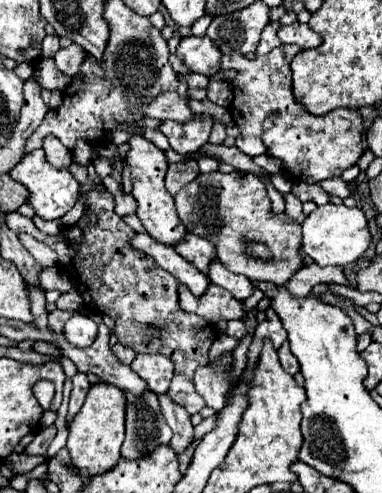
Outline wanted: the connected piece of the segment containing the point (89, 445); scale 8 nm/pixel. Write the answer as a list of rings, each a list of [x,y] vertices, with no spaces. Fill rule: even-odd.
[[[106,382],[90,386],[80,412],[72,418],[70,424],[70,436],[66,446],[70,450],[72,464],[90,476],[114,468],[116,460],[120,458],[120,448],[124,442],[124,418],[126,418],[126,396],[124,392],[120,392],[120,388]]]

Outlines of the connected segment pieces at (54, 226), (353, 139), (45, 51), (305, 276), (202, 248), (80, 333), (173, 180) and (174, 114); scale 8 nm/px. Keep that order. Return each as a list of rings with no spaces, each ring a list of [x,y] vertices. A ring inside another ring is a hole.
[[[34,216],[34,224],[46,234],[58,234],[62,230],[62,220],[60,218],[56,218],[56,220],[42,220],[40,216]]]
[[[280,44],[272,52],[264,56],[256,56],[254,60],[242,54],[228,54],[222,56],[220,72],[232,68],[238,70],[238,76],[228,82],[234,90],[230,112],[240,134],[260,136],[262,142],[266,144],[268,156],[280,158],[286,164],[290,176],[314,184],[332,176],[340,176],[346,168],[358,162],[358,158],[364,152],[364,144],[362,144],[364,124],[360,112],[354,108],[338,108],[328,112],[326,116],[314,116],[302,104],[296,102],[292,94],[290,62],[298,52],[300,48],[296,48],[296,44],[292,46]],[[272,112],[278,112],[278,118],[274,126],[268,132],[264,132],[262,122]]]
[[[46,36],[42,42],[42,58],[52,58],[58,50],[58,36]]]
[[[310,264],[310,266],[304,266],[298,274],[294,274],[286,284],[284,288],[292,294],[292,296],[308,296],[312,292],[312,286],[314,284],[340,284],[348,286],[348,278],[344,276],[344,270],[342,268],[336,268],[336,266],[318,266],[318,264]]]
[[[186,234],[180,244],[176,244],[176,252],[180,256],[184,256],[186,260],[190,260],[200,272],[208,272],[208,264],[210,260],[216,258],[216,250],[214,250],[214,244],[210,240],[204,240],[196,234]]]
[[[74,314],[64,326],[64,336],[76,348],[92,346],[92,342],[96,340],[96,334],[98,334],[98,326],[90,316],[84,316],[84,314]]]
[[[196,160],[170,164],[168,174],[166,174],[166,190],[174,196],[182,186],[192,182],[198,174],[200,174],[200,170],[198,170],[198,162]]]
[[[164,92],[162,96],[154,98],[150,106],[144,106],[142,112],[144,112],[144,116],[150,116],[150,118],[176,120],[182,124],[194,118],[194,112],[186,104],[186,100],[178,96],[178,92]]]

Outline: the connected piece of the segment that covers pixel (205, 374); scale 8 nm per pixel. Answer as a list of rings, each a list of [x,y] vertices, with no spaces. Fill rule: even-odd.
[[[228,352],[218,362],[198,368],[194,374],[196,392],[204,398],[206,406],[214,408],[216,412],[224,408],[224,396],[230,390],[230,374],[228,374],[230,362],[232,362],[232,354]]]

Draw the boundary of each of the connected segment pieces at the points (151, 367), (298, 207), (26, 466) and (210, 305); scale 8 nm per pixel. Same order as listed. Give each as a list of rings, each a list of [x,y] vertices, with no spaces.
[[[138,354],[130,366],[148,382],[148,388],[152,388],[154,394],[166,392],[174,376],[172,360],[162,354]]]
[[[290,192],[290,194],[284,194],[285,201],[285,214],[290,216],[294,222],[298,224],[304,224],[306,220],[306,214],[302,211],[302,202]]]
[[[13,451],[4,463],[15,475],[23,475],[30,472],[33,468],[43,462],[45,462],[45,458],[43,456],[31,456]]]
[[[210,284],[208,292],[196,300],[186,288],[178,288],[180,292],[180,308],[186,312],[194,312],[202,316],[206,322],[220,322],[220,320],[242,320],[244,318],[244,302],[224,292],[224,288]]]

